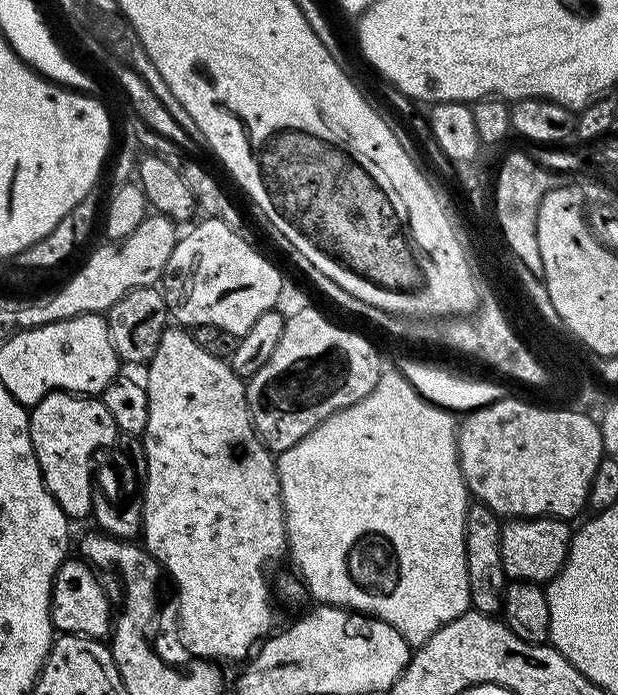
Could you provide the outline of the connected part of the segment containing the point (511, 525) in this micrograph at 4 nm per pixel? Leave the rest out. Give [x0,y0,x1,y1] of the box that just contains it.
[502,516,573,585]

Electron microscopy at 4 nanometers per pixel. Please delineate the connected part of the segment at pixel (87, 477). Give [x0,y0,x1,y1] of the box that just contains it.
[28,392,118,521]

